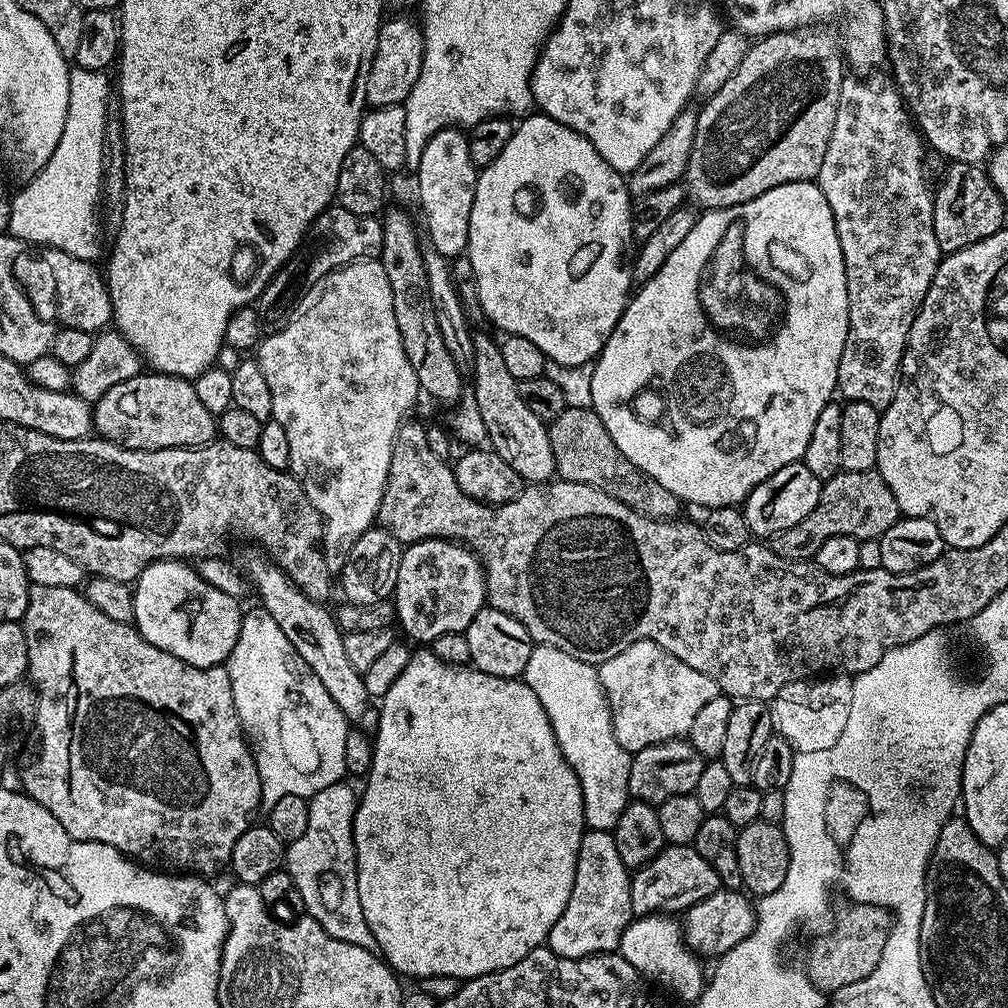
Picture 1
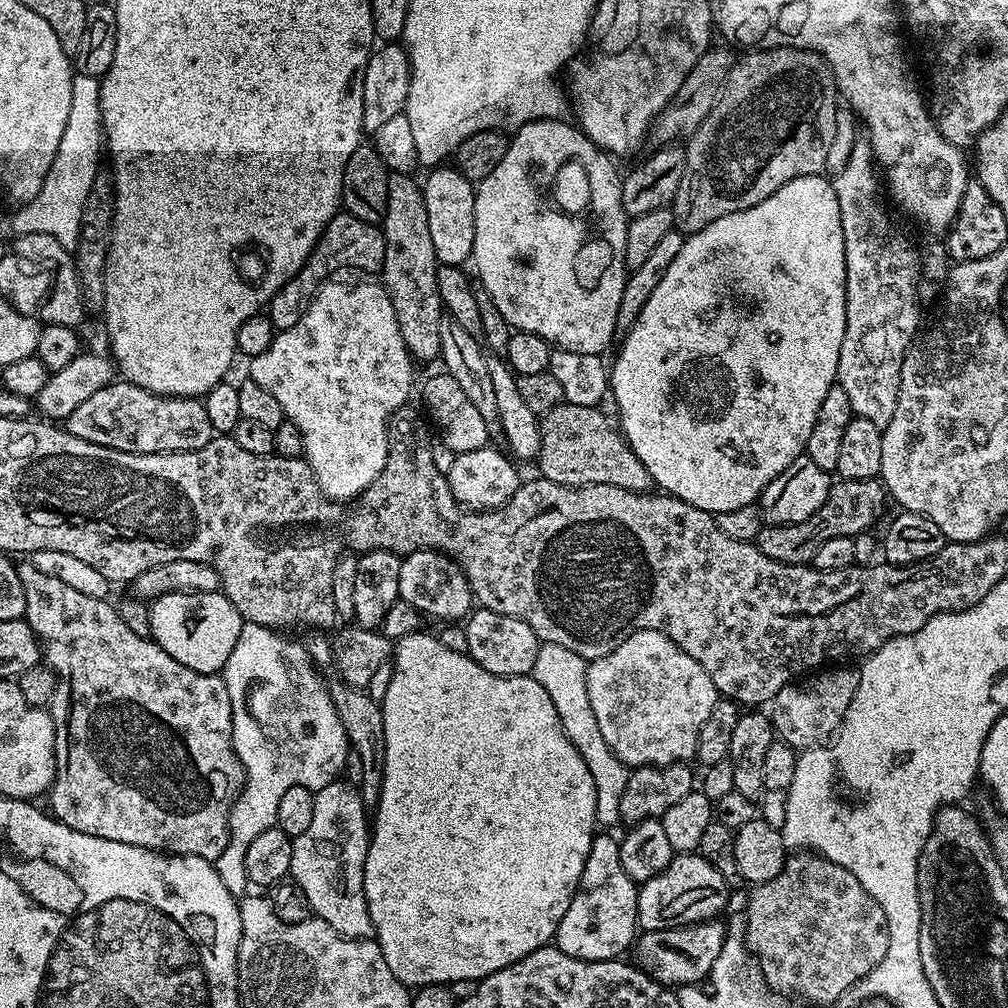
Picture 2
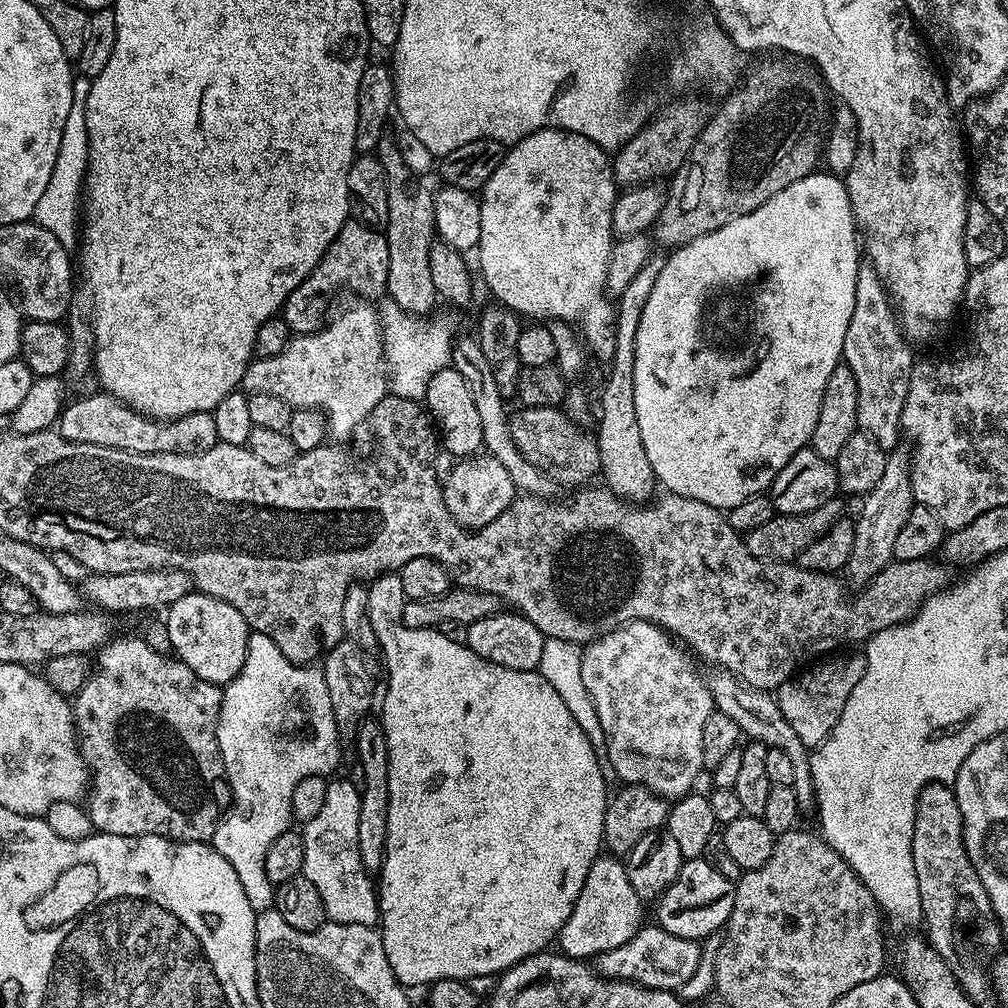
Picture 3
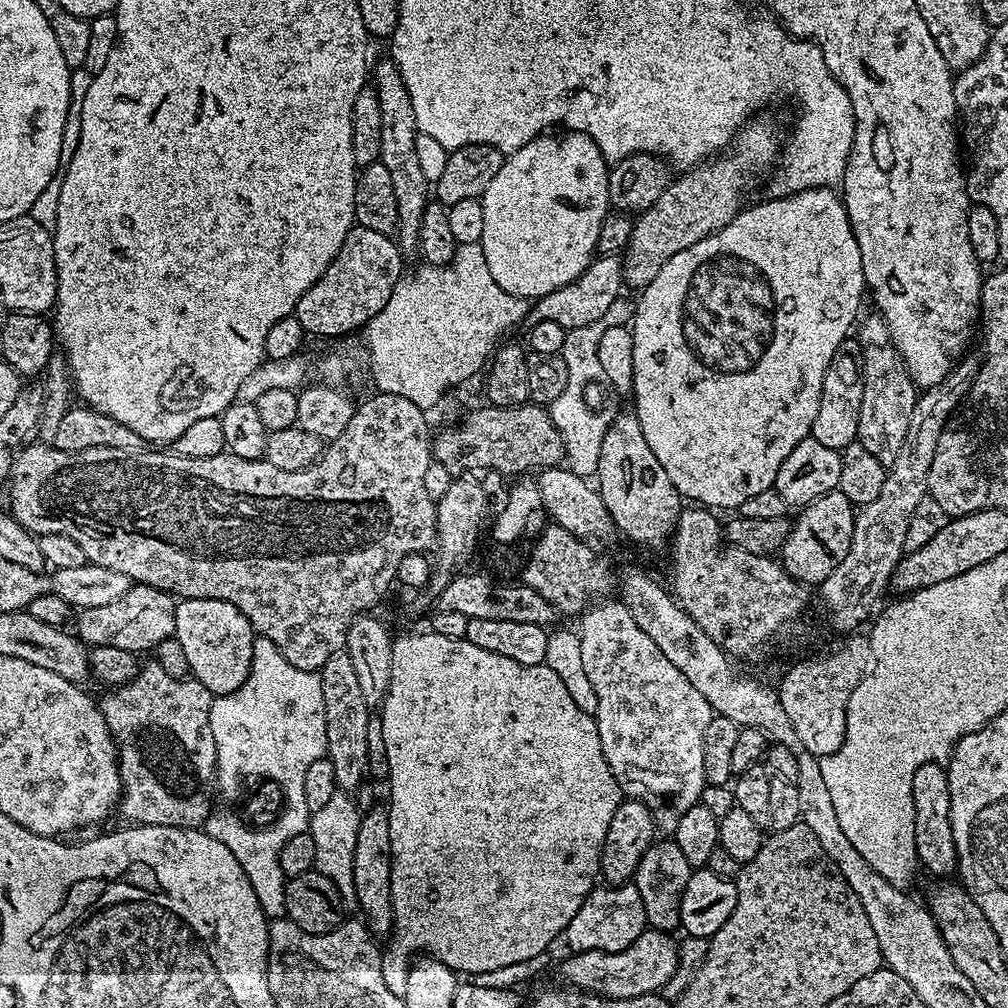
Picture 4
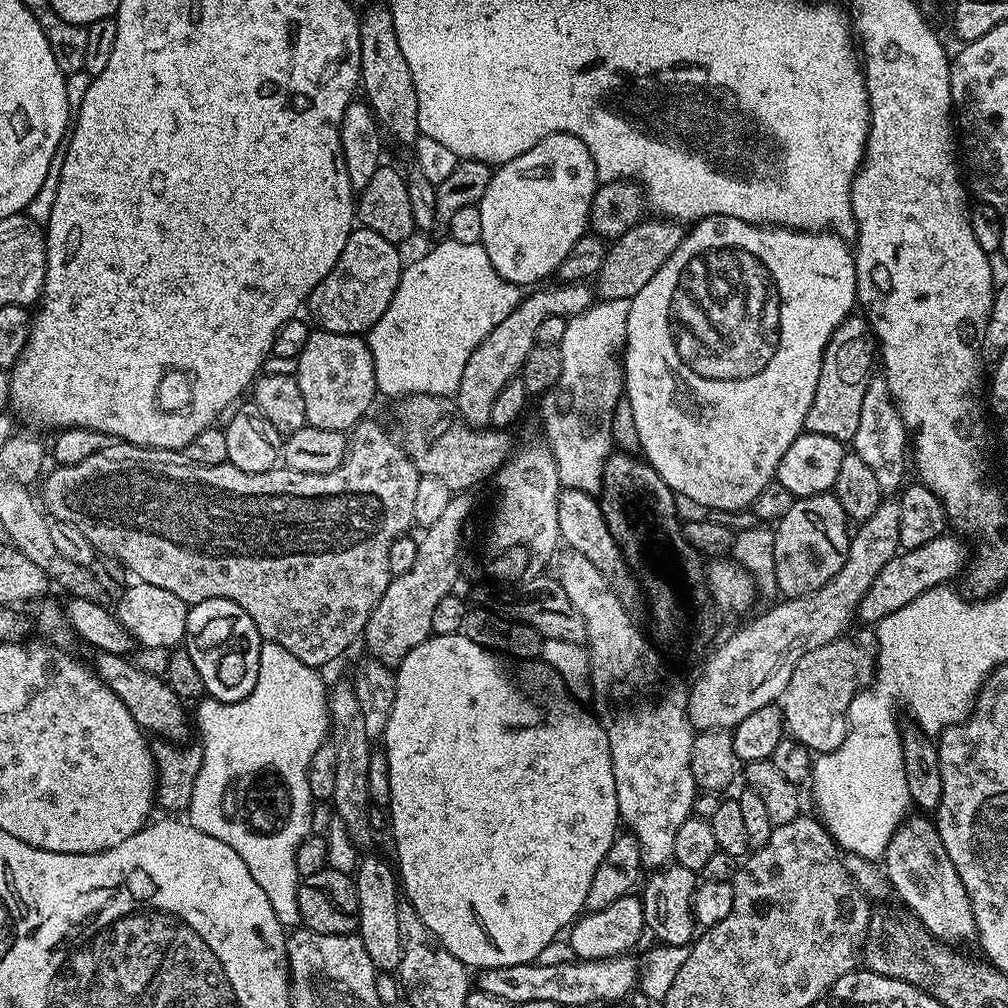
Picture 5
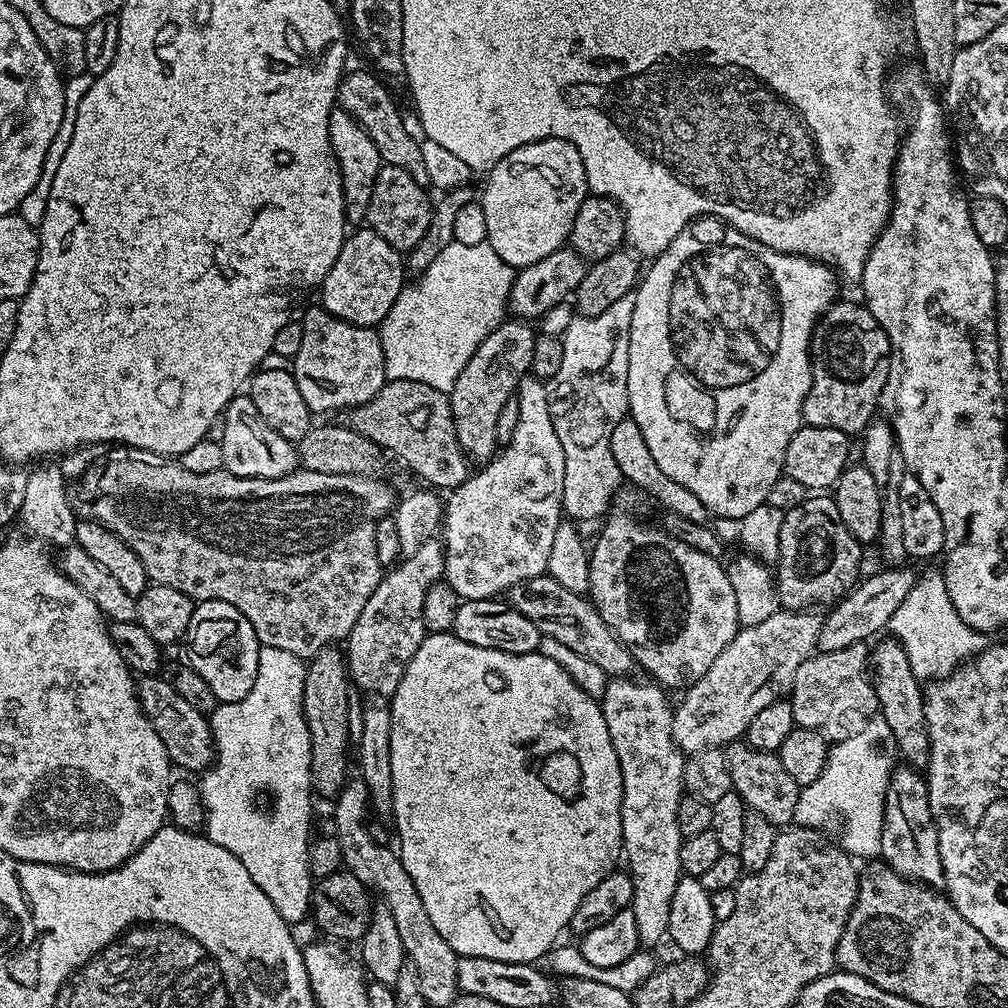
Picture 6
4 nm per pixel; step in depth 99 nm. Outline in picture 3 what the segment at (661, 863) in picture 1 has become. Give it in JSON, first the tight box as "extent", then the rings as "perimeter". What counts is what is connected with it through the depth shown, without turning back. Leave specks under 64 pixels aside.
{"extent":[655,858,735,942],"perimeter":[[[703,858],[685,860],[682,870],[678,870],[678,878],[674,878],[674,882],[670,882],[668,889],[655,901],[655,923],[670,934],[678,934],[678,938],[704,942],[707,936],[714,935],[716,931],[719,933],[727,925],[734,910],[735,893],[735,883],[722,878],[710,862]]]}

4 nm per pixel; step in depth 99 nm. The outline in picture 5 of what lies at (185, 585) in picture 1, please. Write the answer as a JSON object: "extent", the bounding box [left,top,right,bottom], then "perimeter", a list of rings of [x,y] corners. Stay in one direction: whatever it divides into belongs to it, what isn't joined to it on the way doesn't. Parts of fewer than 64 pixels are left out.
{"extent":[182,598,261,704],"perimeter":[[[210,598],[206,602],[198,602],[189,607],[182,644],[187,648],[190,659],[194,661],[198,674],[202,674],[205,693],[211,699],[229,704],[246,698],[250,694],[250,690],[254,690],[254,682],[258,682],[258,658],[261,643],[260,632],[254,626],[250,614],[246,614],[246,610],[242,610],[242,606],[238,606],[226,598]]]}

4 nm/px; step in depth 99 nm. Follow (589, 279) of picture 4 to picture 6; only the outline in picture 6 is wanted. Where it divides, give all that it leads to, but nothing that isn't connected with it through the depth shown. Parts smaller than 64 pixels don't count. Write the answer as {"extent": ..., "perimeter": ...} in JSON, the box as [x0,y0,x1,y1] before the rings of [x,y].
{"extent":[450,318,537,466],"perimeter":[[[508,318],[473,352],[450,393],[452,417],[458,442],[469,461],[483,466],[496,455],[498,445],[498,414],[508,400],[513,399],[523,376],[529,375],[530,358],[534,354],[537,333],[531,323],[519,318]]]}

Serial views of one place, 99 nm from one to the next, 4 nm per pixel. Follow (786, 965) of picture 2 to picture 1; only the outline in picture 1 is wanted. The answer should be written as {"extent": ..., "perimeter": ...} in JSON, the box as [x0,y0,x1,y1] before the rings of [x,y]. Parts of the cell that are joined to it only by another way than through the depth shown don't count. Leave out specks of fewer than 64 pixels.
{"extent":[806,903,893,994],"perimeter":[[[853,903],[836,920],[836,929],[816,940],[808,948],[808,964],[806,971],[810,982],[825,994],[850,986],[850,982],[858,982],[878,966],[878,958],[882,958],[882,950],[886,946],[886,938],[892,929],[893,917],[887,907],[879,904]]]}

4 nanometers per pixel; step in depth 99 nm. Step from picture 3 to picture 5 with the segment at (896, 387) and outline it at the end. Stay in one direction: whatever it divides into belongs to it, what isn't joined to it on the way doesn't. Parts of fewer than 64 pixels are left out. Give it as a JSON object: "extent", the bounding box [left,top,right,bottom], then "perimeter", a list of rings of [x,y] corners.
{"extent":[850,378,910,494],"perimeter":[[[883,378],[868,381],[866,394],[862,398],[858,431],[850,442],[850,448],[858,458],[862,458],[862,462],[866,462],[866,466],[870,466],[874,478],[878,478],[881,493],[896,494],[901,491],[905,483],[904,454],[906,456],[909,453],[910,437],[904,420],[898,414],[898,406],[890,394],[890,386]]]}

